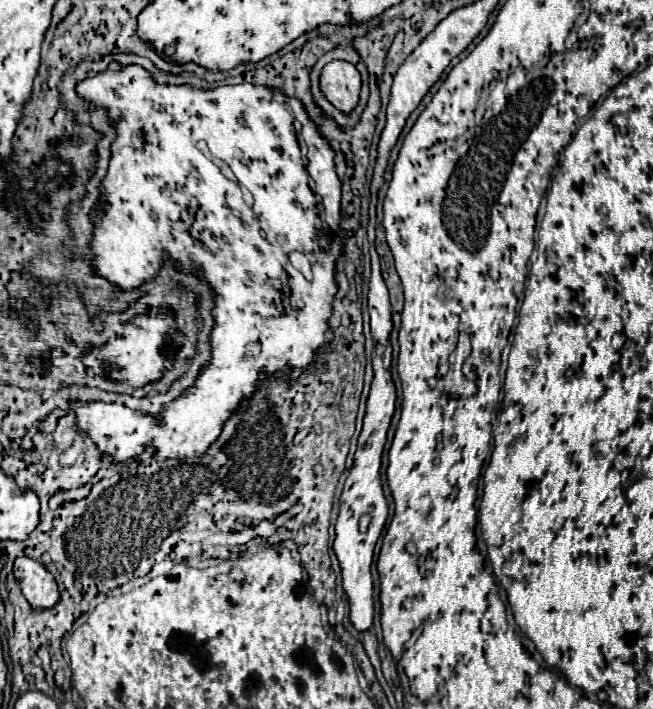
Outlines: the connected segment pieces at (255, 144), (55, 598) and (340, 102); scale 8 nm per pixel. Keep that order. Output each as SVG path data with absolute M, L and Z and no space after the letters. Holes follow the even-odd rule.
M113 62L107 72L81 82L77 86L77 94L89 100L93 106L105 108L117 126L117 140L111 146L113 158L103 182L103 192L111 194L111 198L105 200L103 216L95 222L97 230L91 242L95 252L93 266L97 272L105 274L107 280L121 288L137 288L141 282L155 276L165 256L171 256L185 272L195 268L203 270L203 276L219 296L213 310L213 360L201 372L197 384L163 410L163 424L151 416L145 416L137 410L127 410L125 406L117 404L71 402L71 408L77 414L77 426L85 430L91 440L113 458L113 462L135 458L147 444L157 448L159 460L185 460L201 456L209 444L217 440L225 418L237 410L241 398L255 390L255 380L261 374L273 374L275 370L293 366L291 378L297 378L297 374L301 374L301 370L313 360L315 350L333 338L329 334L327 318L331 314L331 298L337 292L335 260L341 250L341 240L337 240L337 234L333 236L333 254L329 254L329 236L325 232L339 230L341 182L335 174L335 154L317 134L299 100L271 94L263 86L239 84L221 86L215 90L159 86L143 68L121 68ZM201 140L207 142L209 156L197 148ZM211 158L225 162L235 174L235 180L229 180ZM241 186L253 194L253 206L245 204ZM191 200L199 202L199 210L189 226ZM277 236L285 236L285 244L279 244ZM291 250L299 250L309 258L313 280L305 280L307 284L303 286L303 276L297 270L291 274L293 292L289 296L289 306L293 312L285 314L285 310L281 310L279 276L285 272L285 264L289 262L287 252Z
M21 556L15 560L13 574L23 590L23 596L33 608L53 608L59 600L59 586L53 574L37 560Z
M334 60L324 66L319 86L331 104L335 104L343 114L349 114L359 102L361 76L353 64Z

